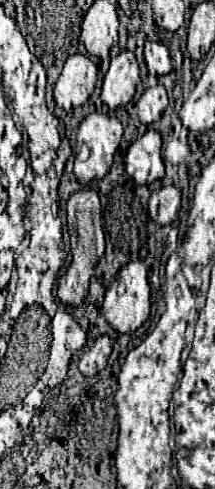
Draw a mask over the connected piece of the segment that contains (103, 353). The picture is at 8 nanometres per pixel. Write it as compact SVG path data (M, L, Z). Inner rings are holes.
M101 335L95 341L95 345L87 353L81 355L81 359L79 359L79 371L85 377L97 375L107 365L109 355L111 355L111 339L107 335Z

